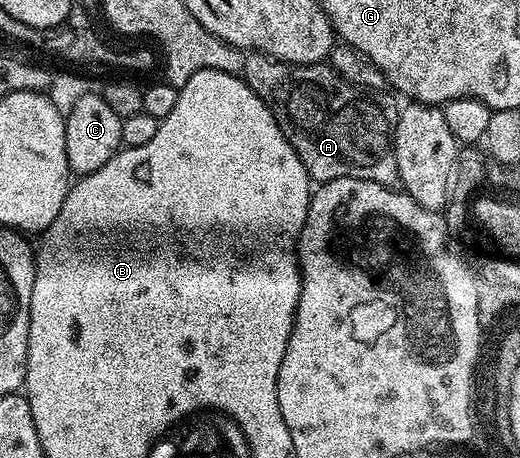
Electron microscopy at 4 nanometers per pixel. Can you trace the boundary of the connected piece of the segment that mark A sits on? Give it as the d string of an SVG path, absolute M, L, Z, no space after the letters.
M267 59L259 67L261 79L256 84L257 94L270 107L275 107L277 124L293 144L305 170L314 182L324 183L335 179L373 180L386 186L398 184L396 151L394 149L394 130L391 121L373 101L364 97L360 88L342 77L329 63L316 65L287 65Z

